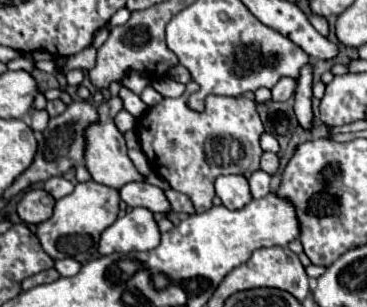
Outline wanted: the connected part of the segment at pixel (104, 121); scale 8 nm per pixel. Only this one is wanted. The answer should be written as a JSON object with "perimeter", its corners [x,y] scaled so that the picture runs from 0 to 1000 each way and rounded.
{"perimeter":[[[302,313],[302,326],[281,332],[264,352],[275,391],[270,391],[270,404],[243,410],[237,482],[232,482],[232,541],[248,567],[248,580],[270,599],[286,599],[286,606],[302,606],[302,612],[319,612],[319,619],[324,619],[324,606],[341,606],[346,593],[395,593],[395,573],[384,560],[373,560],[368,534],[346,508],[346,476],[341,476],[335,436],[308,404],[308,384],[330,352],[335,352],[330,313]]]}

